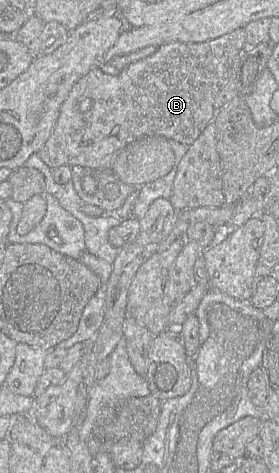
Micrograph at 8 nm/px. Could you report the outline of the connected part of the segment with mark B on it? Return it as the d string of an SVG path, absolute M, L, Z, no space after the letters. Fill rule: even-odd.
M238 28L204 42L172 42L161 45L152 55L129 64L117 75L105 74L99 66L93 67L74 84L62 103L56 125L37 152L38 156L51 169L68 165L111 170L117 154L143 137L162 136L191 145L215 119L218 111L214 107L215 98L230 76L235 56L246 47L245 29ZM81 97L88 97L93 101L92 107L86 112L78 109Z

